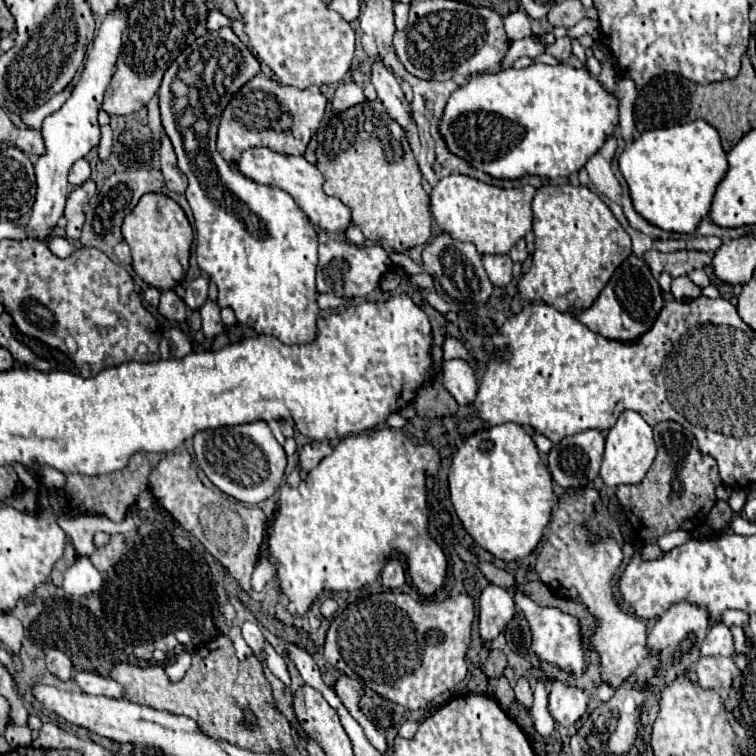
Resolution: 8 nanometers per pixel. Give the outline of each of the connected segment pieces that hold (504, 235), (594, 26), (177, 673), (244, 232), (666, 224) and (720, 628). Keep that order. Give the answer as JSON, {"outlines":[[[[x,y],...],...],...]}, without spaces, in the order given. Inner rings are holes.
{"outlines":[[[[449,175],[443,177],[431,191],[431,215],[437,221],[439,229],[443,233],[449,233],[453,239],[457,241],[469,241],[477,247],[477,251],[481,255],[503,255],[509,253],[509,249],[521,239],[525,237],[525,233],[531,231],[531,223],[533,223],[533,197],[535,197],[537,189],[531,185],[523,185],[517,189],[499,189],[493,185],[485,185],[477,179],[465,177],[465,175]]],[[[583,18],[579,23],[568,30],[567,36],[574,39],[588,33],[593,36],[595,40],[599,40],[601,32],[598,20]]],[[[183,651],[183,653],[177,655],[171,663],[165,665],[165,671],[167,671],[167,675],[169,675],[171,681],[179,681],[179,679],[187,673],[187,669],[191,666],[191,658],[189,652]]],[[[231,27],[207,31],[193,45],[185,48],[165,71],[163,83],[157,91],[161,121],[167,137],[173,143],[177,165],[189,179],[185,197],[195,217],[197,263],[199,269],[207,273],[217,285],[219,307],[231,307],[237,321],[253,327],[257,333],[273,335],[285,345],[303,345],[317,339],[317,319],[321,311],[317,303],[319,293],[315,287],[317,231],[307,215],[295,205],[289,193],[273,185],[255,183],[243,173],[235,173],[233,167],[215,149],[221,111],[225,109],[233,93],[239,91],[257,73],[259,61],[237,39]],[[199,45],[213,49],[213,57],[217,57],[221,69],[219,73],[223,77],[219,81],[213,81],[213,89],[217,89],[217,113],[211,119],[211,127],[207,127],[207,133],[203,133],[207,135],[209,143],[195,143],[193,147],[187,147],[183,141],[185,137],[177,127],[173,111],[175,95],[171,91],[171,85],[177,79],[181,66],[186,64],[191,51]]],[[[697,119],[685,125],[675,125],[669,129],[651,129],[641,133],[639,139],[629,143],[619,155],[619,169],[629,185],[633,207],[645,221],[665,231],[689,235],[697,229],[699,221],[707,217],[711,209],[711,199],[715,195],[715,187],[727,171],[727,159],[715,127],[711,127],[703,119]]],[[[715,623],[709,629],[709,633],[707,633],[707,637],[705,637],[703,645],[701,645],[701,655],[703,657],[709,657],[709,655],[729,657],[729,655],[733,655],[733,635],[731,635],[727,625]]]]}

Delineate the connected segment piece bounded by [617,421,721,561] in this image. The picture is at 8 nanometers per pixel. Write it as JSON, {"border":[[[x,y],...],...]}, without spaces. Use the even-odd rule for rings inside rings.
{"border":[[[661,421],[653,427],[653,431],[657,443],[653,467],[639,485],[617,487],[617,497],[625,507],[633,529],[637,531],[641,541],[639,553],[645,557],[645,561],[655,561],[657,557],[665,555],[657,543],[659,537],[677,529],[695,531],[701,527],[717,501],[715,491],[721,485],[717,461],[697,449],[697,441],[689,429],[675,421]]]}

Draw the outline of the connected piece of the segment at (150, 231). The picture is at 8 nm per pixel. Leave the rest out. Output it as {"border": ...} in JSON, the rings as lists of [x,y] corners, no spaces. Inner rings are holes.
{"border":[[[159,193],[143,195],[137,207],[127,214],[123,221],[123,237],[131,247],[135,273],[147,285],[157,287],[159,291],[173,289],[181,281],[183,269],[184,271],[189,269],[193,227],[187,221],[183,209],[167,195]]]}

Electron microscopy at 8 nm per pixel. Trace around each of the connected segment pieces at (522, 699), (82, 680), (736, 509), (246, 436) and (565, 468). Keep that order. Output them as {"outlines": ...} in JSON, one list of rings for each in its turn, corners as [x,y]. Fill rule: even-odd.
{"outlines":[[[[525,677],[517,681],[517,685],[515,685],[515,697],[517,697],[519,705],[523,705],[525,709],[531,709],[531,705],[533,705],[533,691],[531,691],[531,687],[529,687],[529,683],[527,683]]],[[[89,671],[75,673],[75,683],[83,693],[89,693],[89,695],[105,695],[105,697],[121,697],[123,695],[123,689],[119,683],[115,683],[113,679],[101,677],[97,673],[89,673]]],[[[735,488],[728,500],[728,504],[734,513],[740,513],[746,503],[746,500],[746,493],[741,489]]],[[[265,421],[201,431],[193,437],[195,459],[209,481],[237,501],[257,505],[269,499],[283,481],[287,457]]],[[[599,429],[581,431],[561,439],[557,449],[553,449],[547,459],[549,471],[557,485],[567,489],[593,483],[599,475],[603,443],[605,439]]]]}

